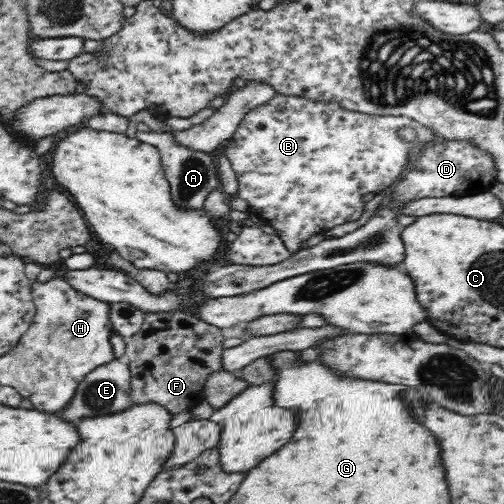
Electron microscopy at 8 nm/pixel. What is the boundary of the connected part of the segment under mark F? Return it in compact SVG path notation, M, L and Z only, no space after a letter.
M152 312L144 313L140 330L126 338L127 346L123 360L130 369L130 402L128 408L135 404L160 403L174 415L184 410L192 410L203 401L201 393L206 378L220 370L220 356L224 352L222 329L186 312Z

